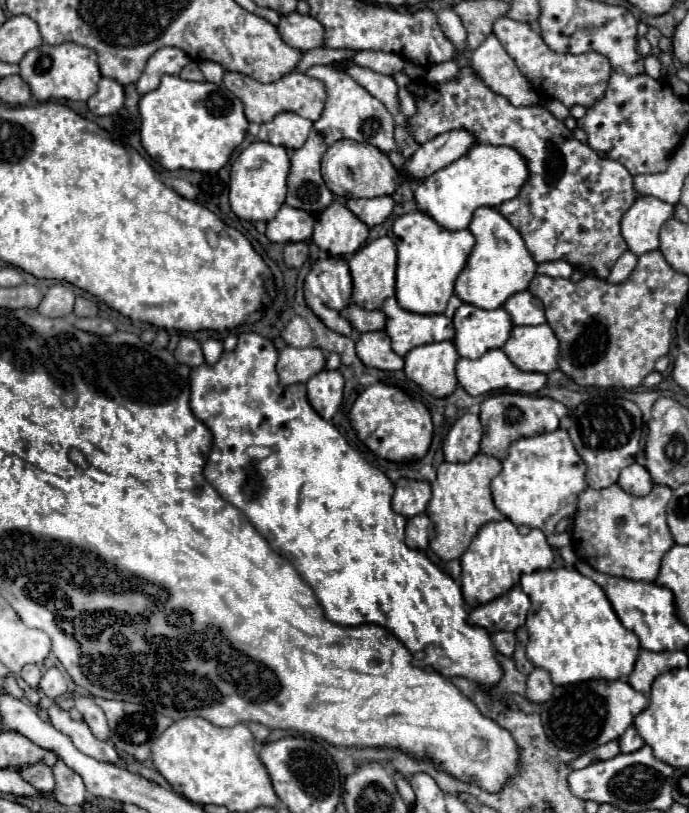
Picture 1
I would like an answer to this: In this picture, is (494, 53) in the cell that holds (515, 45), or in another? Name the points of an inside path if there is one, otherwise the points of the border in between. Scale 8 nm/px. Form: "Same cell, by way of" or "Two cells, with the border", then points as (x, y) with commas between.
Two cells, with the border (492, 33), (501, 42), (509, 56), (513, 58), (519, 72), (525, 76), (531, 83), (531, 86), (539, 93)

